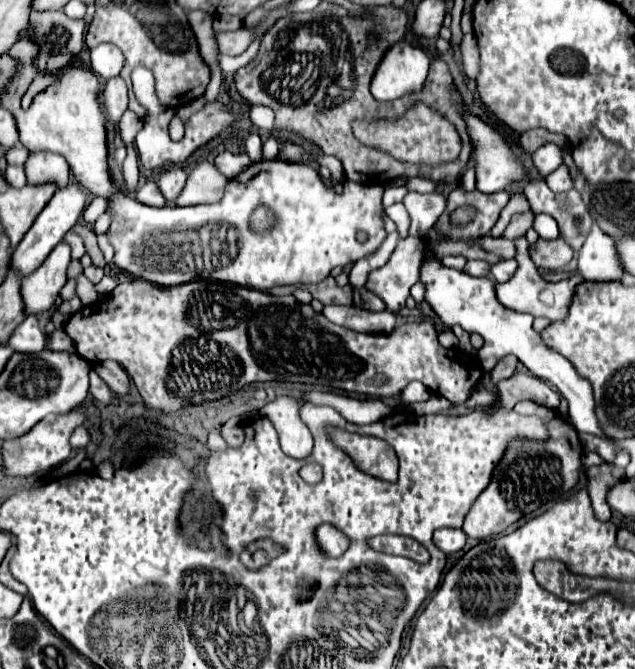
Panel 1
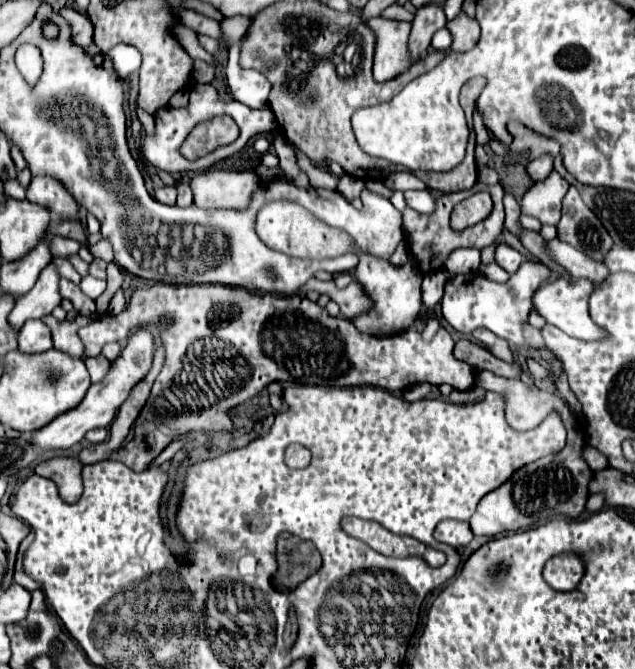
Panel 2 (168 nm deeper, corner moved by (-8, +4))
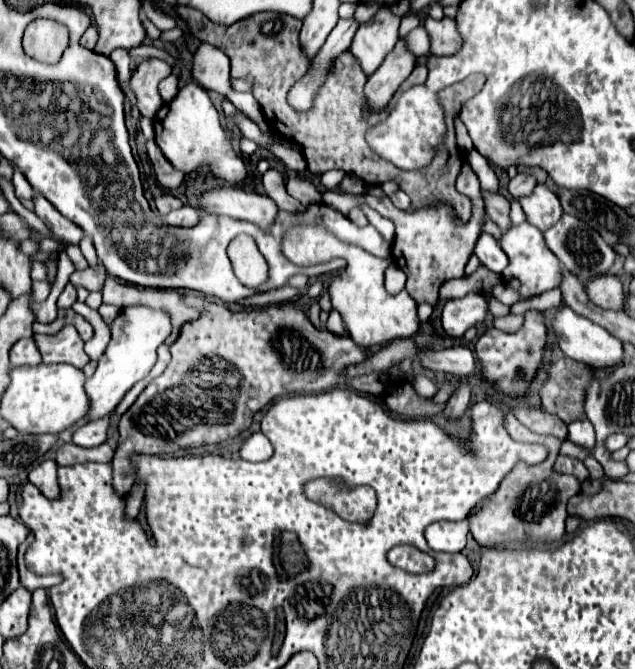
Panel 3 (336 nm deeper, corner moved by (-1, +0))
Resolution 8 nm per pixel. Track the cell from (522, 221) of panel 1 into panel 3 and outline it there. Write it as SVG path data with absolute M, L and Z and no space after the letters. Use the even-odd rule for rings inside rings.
M538 183L532 195L520 197L518 201L526 213L528 223L536 225L540 231L546 231L548 227L552 227L562 215L560 199L544 183Z

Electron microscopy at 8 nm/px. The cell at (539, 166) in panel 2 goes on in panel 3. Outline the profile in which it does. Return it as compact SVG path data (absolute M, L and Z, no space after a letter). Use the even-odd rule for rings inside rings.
M518 173L516 177L510 179L510 183L508 183L508 191L510 191L510 195L512 195L514 199L518 199L518 197L524 197L524 195L530 195L530 193L534 191L536 183L538 183L538 181L536 181L534 175Z

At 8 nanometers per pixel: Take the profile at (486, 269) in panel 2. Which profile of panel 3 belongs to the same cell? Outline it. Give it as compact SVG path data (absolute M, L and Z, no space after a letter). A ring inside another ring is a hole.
M500 281L498 285L492 287L492 295L494 295L498 301L506 303L506 305L514 305L514 303L520 299L520 297L516 295L516 291L514 291L512 287L508 287L504 281Z

